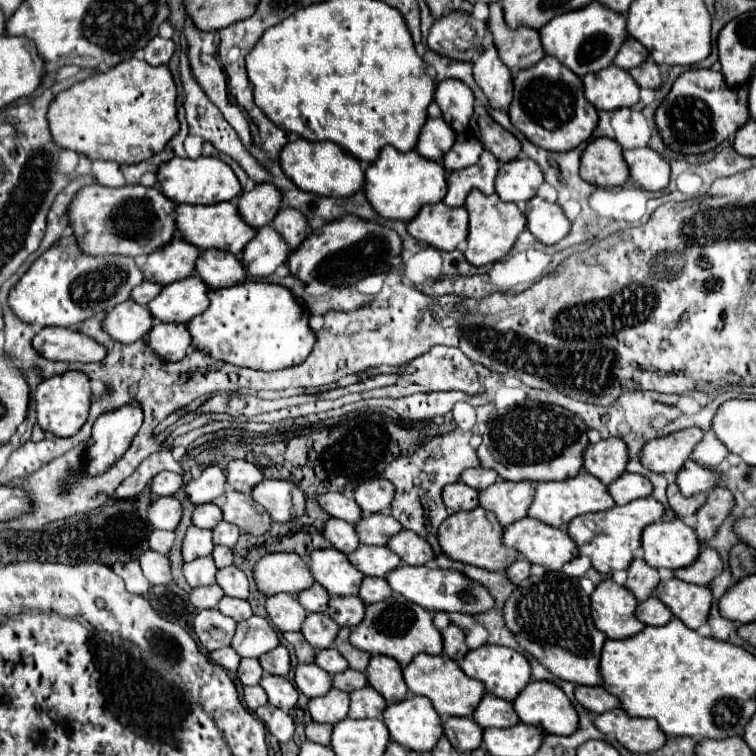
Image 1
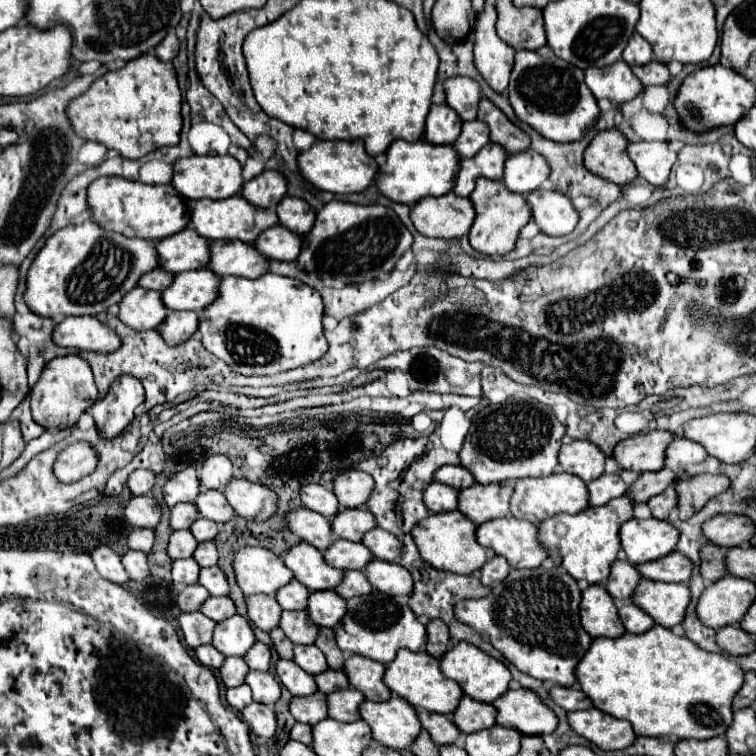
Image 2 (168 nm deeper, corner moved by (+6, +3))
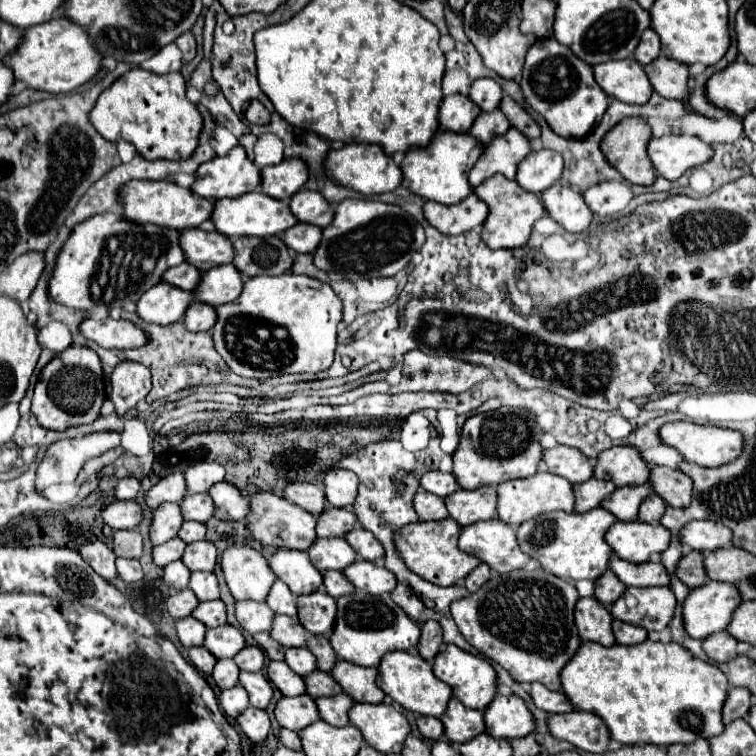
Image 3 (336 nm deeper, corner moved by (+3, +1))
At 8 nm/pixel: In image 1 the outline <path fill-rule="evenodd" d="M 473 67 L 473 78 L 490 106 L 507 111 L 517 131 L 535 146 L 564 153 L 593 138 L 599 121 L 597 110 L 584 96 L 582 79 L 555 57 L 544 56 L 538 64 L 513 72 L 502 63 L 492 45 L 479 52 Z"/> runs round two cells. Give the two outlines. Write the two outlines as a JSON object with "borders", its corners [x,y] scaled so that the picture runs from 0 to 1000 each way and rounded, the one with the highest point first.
{"borders":[[[[656,62],[634,69],[626,79],[626,99],[630,111],[651,143],[672,147],[679,132],[679,99],[664,83]]],[[[720,74],[712,85],[679,99],[679,132],[671,151],[684,173],[708,193],[726,201],[753,201],[784,183],[792,153],[772,127],[771,108],[734,75]]]]}

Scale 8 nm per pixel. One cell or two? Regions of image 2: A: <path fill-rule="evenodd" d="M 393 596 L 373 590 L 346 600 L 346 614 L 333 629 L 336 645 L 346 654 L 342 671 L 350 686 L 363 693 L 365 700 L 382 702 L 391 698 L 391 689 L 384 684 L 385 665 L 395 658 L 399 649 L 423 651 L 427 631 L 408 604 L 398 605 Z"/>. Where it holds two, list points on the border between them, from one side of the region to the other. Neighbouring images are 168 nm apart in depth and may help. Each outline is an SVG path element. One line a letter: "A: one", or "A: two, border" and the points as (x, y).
A: two, border (346, 655), (349, 653), (358, 654), (378, 660), (384, 665)

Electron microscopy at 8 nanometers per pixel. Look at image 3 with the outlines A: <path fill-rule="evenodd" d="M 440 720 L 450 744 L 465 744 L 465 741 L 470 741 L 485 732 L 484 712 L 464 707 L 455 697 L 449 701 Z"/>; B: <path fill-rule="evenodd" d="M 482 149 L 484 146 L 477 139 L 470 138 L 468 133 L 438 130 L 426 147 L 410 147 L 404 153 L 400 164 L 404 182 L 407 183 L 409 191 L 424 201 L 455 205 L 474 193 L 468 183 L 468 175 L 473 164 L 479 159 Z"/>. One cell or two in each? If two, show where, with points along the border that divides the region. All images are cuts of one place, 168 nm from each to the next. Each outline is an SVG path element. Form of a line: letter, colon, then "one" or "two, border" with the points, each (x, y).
A: one
B: one

